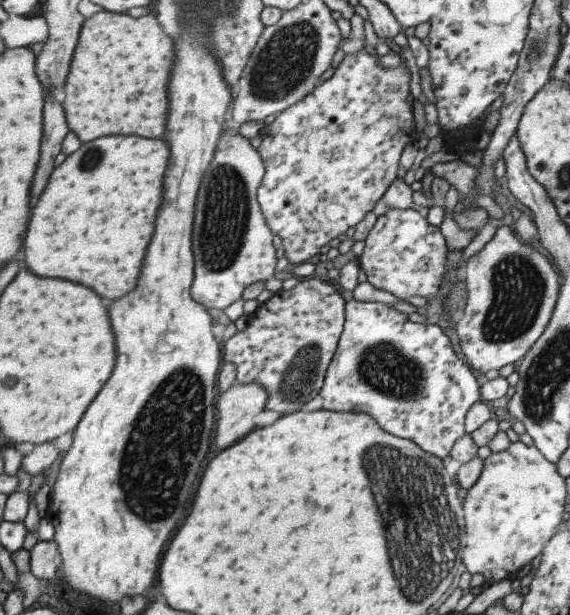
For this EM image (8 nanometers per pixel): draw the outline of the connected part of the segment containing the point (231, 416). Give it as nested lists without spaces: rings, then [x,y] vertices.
[[[237,383],[215,400],[214,445],[226,449],[254,429],[254,419],[265,409],[268,392],[259,383]]]

